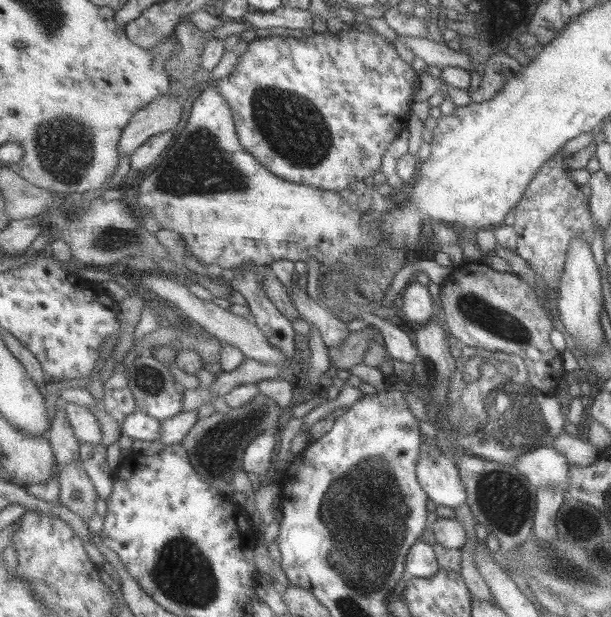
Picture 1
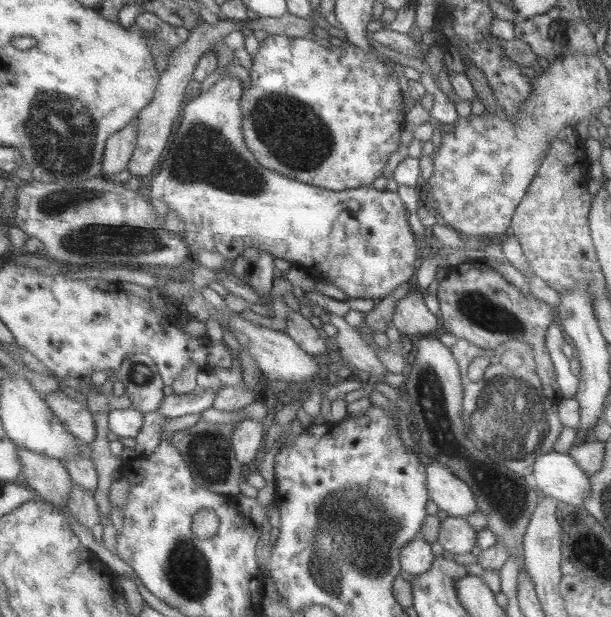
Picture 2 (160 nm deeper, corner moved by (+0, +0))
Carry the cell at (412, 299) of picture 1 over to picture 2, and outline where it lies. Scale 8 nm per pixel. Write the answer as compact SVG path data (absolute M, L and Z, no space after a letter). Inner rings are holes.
M417 287L409 296L398 302L394 319L390 324L398 329L404 338L414 335L430 336L439 328L437 316L427 308L423 292Z

